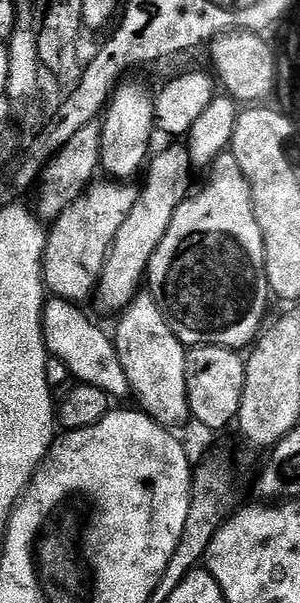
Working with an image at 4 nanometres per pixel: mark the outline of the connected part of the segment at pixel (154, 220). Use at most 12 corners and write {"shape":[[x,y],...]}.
{"shape":[[186,145],[148,161],[113,241],[99,298],[138,295],[193,172]]}

